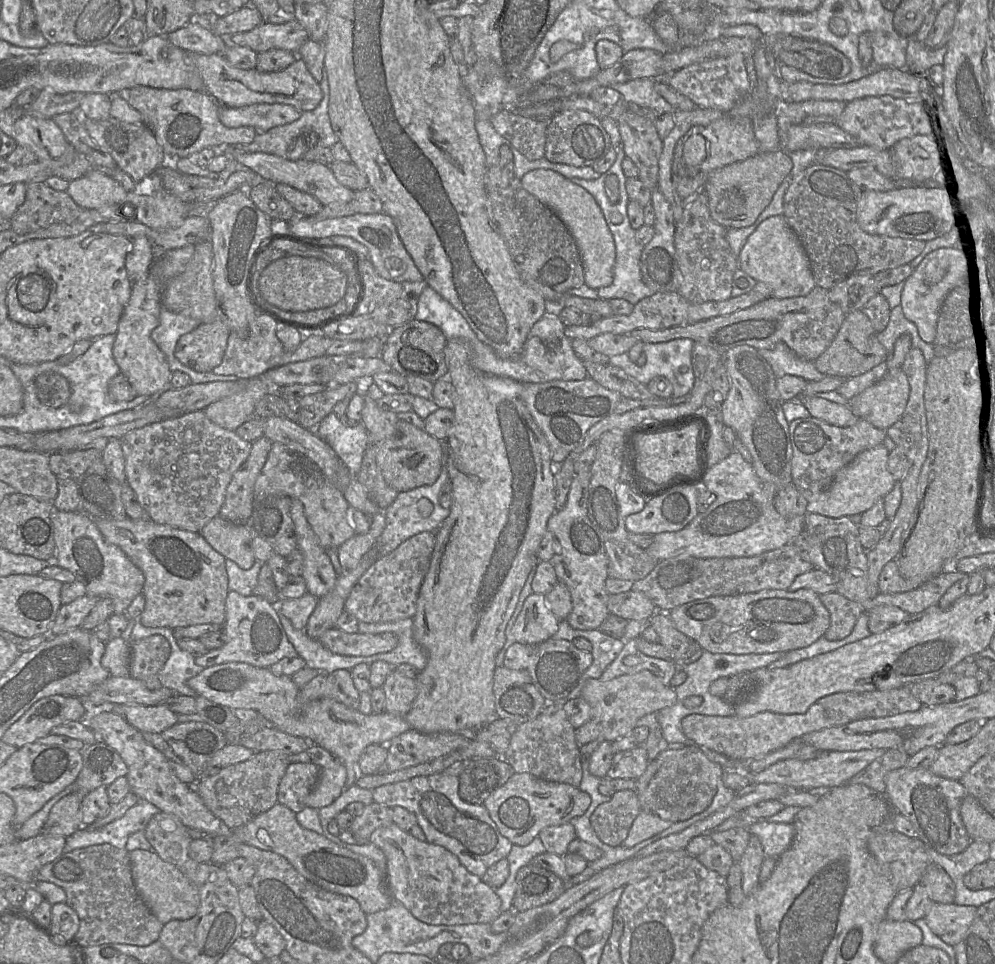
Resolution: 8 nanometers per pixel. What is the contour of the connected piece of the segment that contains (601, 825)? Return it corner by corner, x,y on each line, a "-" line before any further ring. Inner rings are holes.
615,791
607,802
597,806
590,823
603,843
621,846
639,813
640,803
636,791

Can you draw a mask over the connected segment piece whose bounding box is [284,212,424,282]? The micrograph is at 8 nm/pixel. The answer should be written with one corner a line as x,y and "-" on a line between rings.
385,213
355,214
325,220
316,220
314,217
297,215
292,221
285,224
285,229
298,236
309,238
328,238
333,236
350,237
364,245
369,251
369,260
376,272
384,279
393,282
417,282
423,276
406,251
400,239
394,221

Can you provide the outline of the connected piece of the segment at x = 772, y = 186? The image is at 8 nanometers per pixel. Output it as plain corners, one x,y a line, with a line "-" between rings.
784,150
757,153
744,161
714,170
708,176
703,192
708,197
711,217
726,228
744,228
756,222
792,171
793,164

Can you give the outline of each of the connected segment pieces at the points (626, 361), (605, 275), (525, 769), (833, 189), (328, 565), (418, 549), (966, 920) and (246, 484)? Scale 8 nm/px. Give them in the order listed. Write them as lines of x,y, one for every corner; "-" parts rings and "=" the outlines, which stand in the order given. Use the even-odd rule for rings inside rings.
690,338
674,339
661,343
645,343
643,351
646,355
646,362
643,366
632,362
628,353
609,357
609,364
621,368
643,385
647,385
654,377
663,376
673,385
674,393
671,398
679,398
688,394
694,386
695,377
692,366
694,343
=
532,170
522,177
521,184
528,193
554,211
569,230
579,249
585,284
596,290
611,285
616,258
615,243
594,197
583,187
552,170
=
548,703
536,718
519,724
502,757
516,773
529,773
546,781
574,787
581,784
583,771
580,746
575,739
575,728
569,722
561,703
=
813,163
792,180
784,196
783,215
806,251
816,286
830,290
854,275
875,276
879,272
909,264
925,247
925,241
880,236
863,231
856,219
861,192
849,179
847,171
=
298,499
291,500
291,517
295,526
297,546
304,558
302,577
306,582
307,593
319,599
334,588
338,575
326,550
310,527
304,506
=
425,531
410,537
392,552
378,558
352,588
344,610
354,615
359,622
366,623
386,623
413,618
434,546
435,533
=
933,903
924,919
942,941
955,946
968,931
976,911
976,906
=
266,436
252,442
249,457
233,474
227,487
219,516
232,523
250,526
255,481
266,462
272,443

